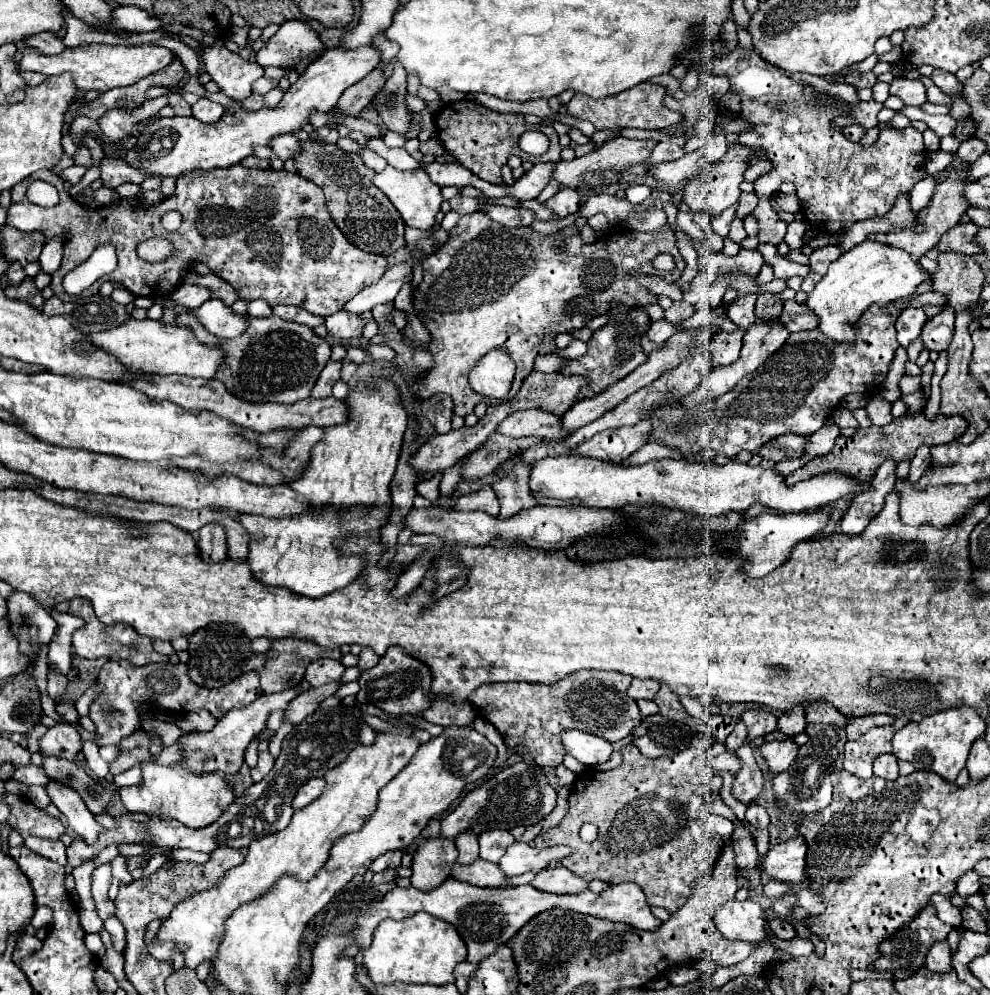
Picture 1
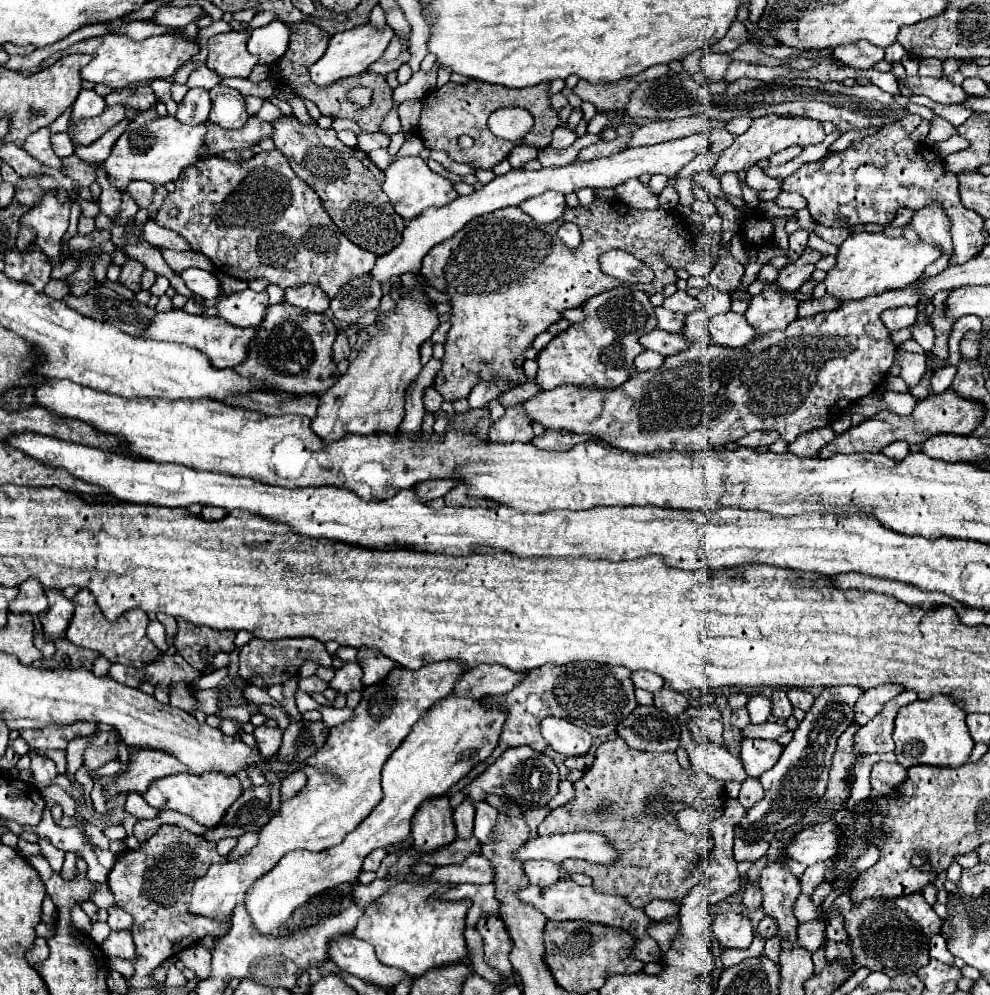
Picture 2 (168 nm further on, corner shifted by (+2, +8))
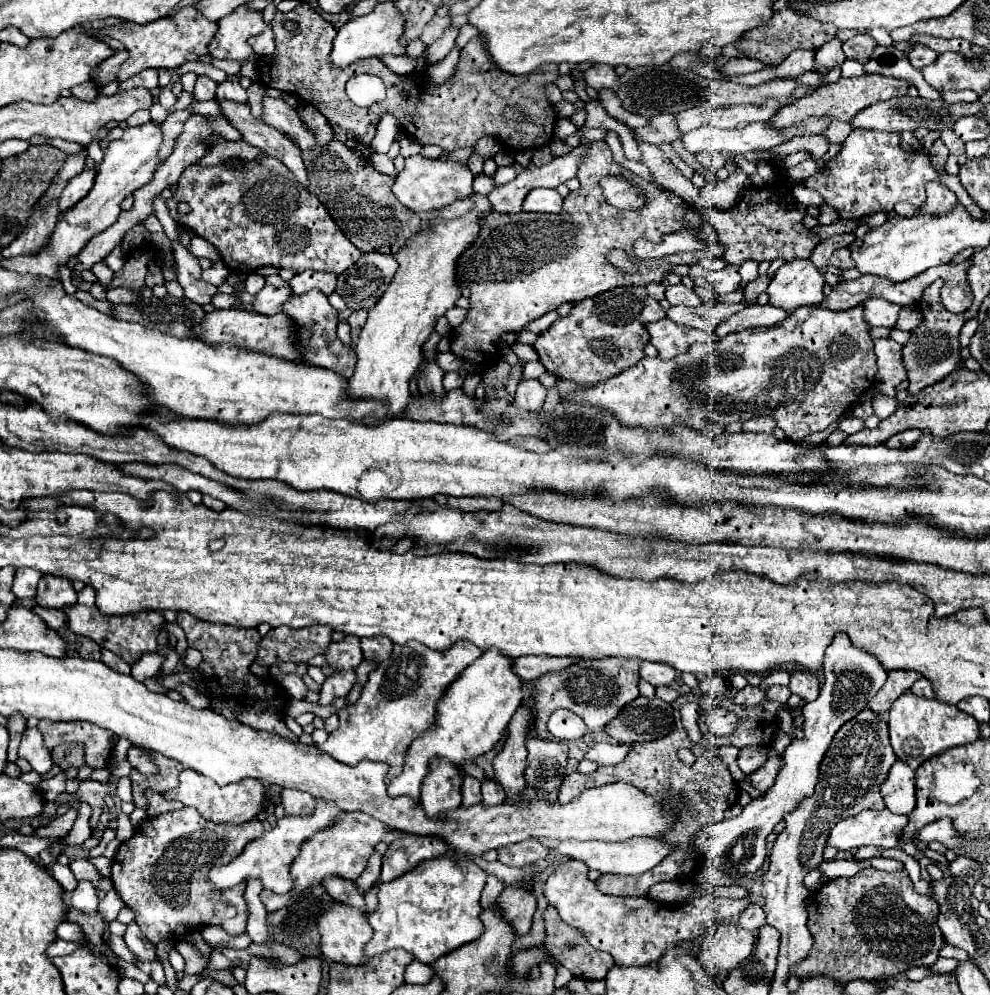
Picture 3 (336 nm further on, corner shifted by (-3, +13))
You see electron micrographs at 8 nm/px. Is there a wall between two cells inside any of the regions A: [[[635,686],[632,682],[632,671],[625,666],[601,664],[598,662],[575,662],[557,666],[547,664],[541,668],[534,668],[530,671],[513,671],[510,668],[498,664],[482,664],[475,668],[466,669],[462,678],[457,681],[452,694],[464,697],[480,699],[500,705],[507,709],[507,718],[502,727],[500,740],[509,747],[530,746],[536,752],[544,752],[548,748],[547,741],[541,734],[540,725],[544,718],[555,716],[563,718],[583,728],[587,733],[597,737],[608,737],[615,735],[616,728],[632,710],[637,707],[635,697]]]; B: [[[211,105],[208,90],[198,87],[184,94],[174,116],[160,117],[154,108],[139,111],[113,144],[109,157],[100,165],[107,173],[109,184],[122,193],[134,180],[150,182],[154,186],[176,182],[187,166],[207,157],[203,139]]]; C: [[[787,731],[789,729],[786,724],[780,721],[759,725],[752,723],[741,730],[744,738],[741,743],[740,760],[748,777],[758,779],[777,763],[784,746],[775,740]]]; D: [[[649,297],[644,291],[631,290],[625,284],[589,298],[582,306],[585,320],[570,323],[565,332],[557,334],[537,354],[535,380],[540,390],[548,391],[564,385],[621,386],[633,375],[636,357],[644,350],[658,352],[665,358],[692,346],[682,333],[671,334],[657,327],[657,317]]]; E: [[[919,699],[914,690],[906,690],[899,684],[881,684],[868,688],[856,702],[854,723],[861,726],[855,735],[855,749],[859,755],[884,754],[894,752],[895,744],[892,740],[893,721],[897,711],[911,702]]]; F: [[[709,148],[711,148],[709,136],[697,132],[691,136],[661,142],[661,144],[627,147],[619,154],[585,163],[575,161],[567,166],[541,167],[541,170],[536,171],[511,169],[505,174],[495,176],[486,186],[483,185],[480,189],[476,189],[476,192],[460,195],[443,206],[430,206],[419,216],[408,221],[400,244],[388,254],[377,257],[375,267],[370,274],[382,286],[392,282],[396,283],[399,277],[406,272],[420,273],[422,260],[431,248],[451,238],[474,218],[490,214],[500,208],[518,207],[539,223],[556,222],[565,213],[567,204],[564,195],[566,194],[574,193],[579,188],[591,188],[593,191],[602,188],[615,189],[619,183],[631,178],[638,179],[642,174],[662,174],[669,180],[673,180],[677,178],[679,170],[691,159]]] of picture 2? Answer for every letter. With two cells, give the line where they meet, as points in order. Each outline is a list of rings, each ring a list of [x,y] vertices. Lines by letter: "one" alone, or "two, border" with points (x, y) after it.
A: two, border (528, 671), (521, 681), (509, 691), (501, 694), (488, 694), (484, 697)
B: two, border (174, 114), (174, 117), (182, 123), (205, 123)
C: two, border (743, 739), (749, 736), (754, 739), (771, 738), (774, 740)
D: two, border (657, 328), (651, 329), (638, 340), (646, 348)
E: two, border (904, 689), (889, 699), (869, 721), (861, 726)
F: two, border (563, 195), (559, 191), (547, 190), (528, 197), (518, 207)

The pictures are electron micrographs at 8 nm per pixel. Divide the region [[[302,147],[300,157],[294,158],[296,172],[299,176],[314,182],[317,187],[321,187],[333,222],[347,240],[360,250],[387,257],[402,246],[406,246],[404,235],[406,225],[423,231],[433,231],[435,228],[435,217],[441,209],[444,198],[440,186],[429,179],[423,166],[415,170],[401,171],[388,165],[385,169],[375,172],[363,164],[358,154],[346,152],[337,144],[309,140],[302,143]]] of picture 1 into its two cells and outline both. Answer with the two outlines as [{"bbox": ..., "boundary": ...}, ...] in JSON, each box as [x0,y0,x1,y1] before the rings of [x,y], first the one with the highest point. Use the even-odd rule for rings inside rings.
[{"bbox":[294,140,406,257],"boundary":[[[309,140],[302,143],[302,147],[300,157],[294,158],[296,172],[321,187],[333,222],[351,244],[364,252],[385,257],[406,246],[403,217],[387,195],[371,183],[376,172],[367,168],[358,154],[323,141]]]},{"bbox":[371,165,444,231],"boundary":[[[388,165],[385,169],[373,175],[371,183],[387,195],[387,198],[397,208],[407,226],[419,228],[423,231],[433,231],[436,225],[435,217],[441,209],[444,198],[441,195],[440,186],[429,179],[423,166],[415,170],[401,171]]]}]

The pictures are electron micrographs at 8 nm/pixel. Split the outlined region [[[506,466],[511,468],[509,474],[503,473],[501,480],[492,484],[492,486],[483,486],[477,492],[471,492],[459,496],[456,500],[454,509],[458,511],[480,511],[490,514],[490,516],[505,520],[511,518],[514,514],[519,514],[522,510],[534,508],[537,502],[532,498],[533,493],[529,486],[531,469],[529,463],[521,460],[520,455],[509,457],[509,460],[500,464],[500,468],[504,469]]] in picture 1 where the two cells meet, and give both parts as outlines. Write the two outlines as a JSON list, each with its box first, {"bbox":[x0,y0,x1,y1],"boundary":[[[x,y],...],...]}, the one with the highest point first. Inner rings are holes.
[{"bbox":[492,455,537,520],"boundary":[[[514,455],[500,464],[501,469],[506,466],[511,468],[511,472],[503,473],[501,480],[492,484],[493,491],[500,502],[500,511],[496,517],[502,520],[537,505],[529,486],[532,469],[530,464],[522,461],[520,455]]]},{"bbox":[454,486,500,517],"boundary":[[[483,486],[477,492],[459,496],[454,507],[458,511],[480,511],[496,517],[500,511],[500,502],[492,486]]]}]

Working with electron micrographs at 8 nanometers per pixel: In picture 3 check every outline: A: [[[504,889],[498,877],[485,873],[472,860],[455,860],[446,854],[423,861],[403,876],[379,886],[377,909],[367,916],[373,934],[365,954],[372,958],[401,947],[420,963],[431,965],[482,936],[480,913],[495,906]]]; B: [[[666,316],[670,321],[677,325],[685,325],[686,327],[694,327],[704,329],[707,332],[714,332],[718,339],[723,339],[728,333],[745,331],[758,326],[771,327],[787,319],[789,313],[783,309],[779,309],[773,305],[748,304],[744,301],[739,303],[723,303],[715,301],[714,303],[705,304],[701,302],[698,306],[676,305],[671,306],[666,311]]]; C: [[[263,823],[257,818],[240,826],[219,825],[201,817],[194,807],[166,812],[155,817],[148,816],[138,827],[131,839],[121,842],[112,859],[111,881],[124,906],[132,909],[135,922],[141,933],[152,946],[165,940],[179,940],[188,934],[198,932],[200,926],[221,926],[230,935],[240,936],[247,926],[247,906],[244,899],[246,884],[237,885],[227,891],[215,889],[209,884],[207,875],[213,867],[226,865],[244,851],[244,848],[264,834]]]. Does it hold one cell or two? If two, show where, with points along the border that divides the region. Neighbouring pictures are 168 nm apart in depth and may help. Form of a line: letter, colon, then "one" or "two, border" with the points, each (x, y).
A: two, border (487, 874), (485, 885), (480, 893), (479, 905), (481, 910)
B: two, border (748, 305), (728, 316), (712, 331)
C: one

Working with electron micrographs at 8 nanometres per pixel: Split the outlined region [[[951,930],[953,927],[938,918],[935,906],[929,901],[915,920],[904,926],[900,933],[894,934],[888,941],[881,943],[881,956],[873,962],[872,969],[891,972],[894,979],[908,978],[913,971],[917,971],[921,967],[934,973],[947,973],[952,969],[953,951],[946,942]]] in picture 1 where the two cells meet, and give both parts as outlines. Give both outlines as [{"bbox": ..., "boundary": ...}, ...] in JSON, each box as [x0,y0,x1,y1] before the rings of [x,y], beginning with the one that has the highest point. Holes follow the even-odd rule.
[{"bbox":[872,901,953,979],"boundary":[[[929,901],[915,920],[904,926],[900,933],[894,934],[888,941],[881,943],[881,956],[873,962],[872,969],[891,972],[894,979],[908,978],[909,975],[913,974],[913,971],[923,967],[925,957],[931,946],[946,940],[951,930],[953,930],[953,927],[938,918],[935,906]]]},{"bbox":[922,940,952,973],"boundary":[[[946,940],[937,942],[927,952],[922,968],[934,973],[947,973],[952,969],[952,953]]]}]

